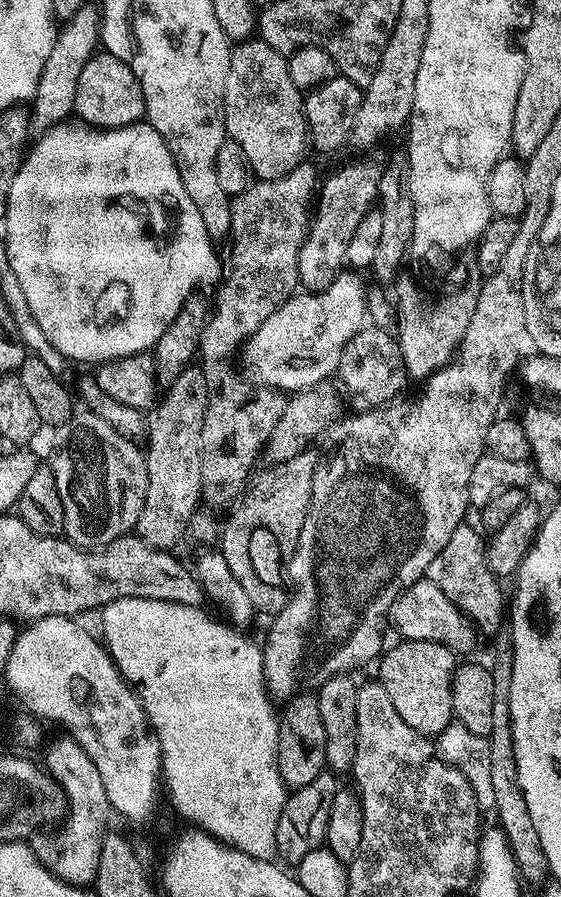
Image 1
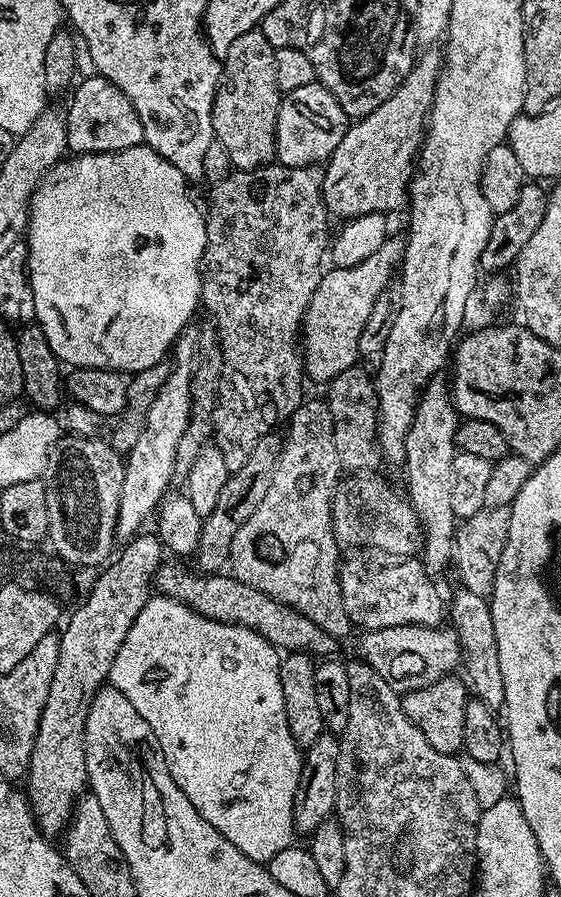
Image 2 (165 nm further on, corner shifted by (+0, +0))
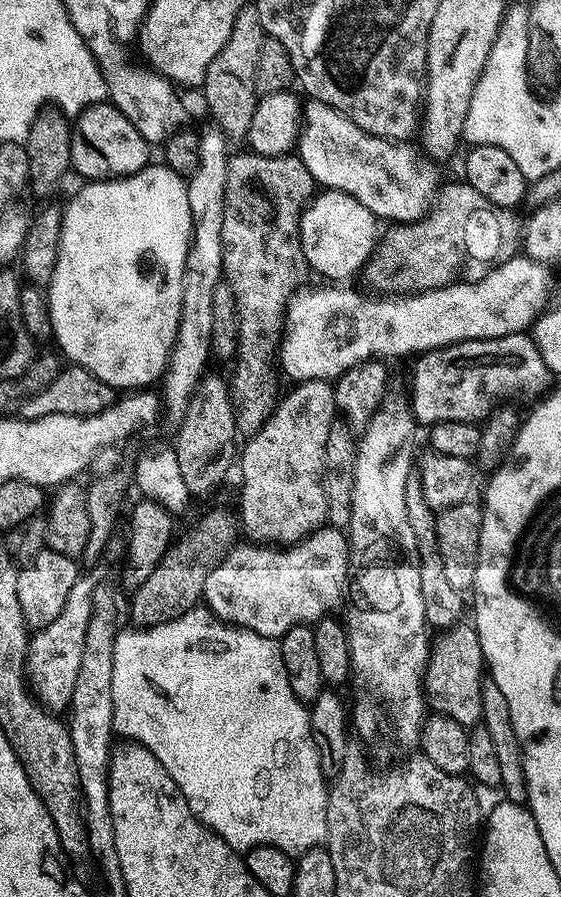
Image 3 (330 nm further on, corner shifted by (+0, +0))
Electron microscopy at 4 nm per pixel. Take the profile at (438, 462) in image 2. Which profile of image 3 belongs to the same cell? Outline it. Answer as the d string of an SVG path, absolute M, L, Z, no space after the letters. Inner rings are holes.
M412 470L408 480L406 480L406 508L408 509L408 520L410 520L410 525L416 535L417 548L419 550L421 581L419 592L424 599L426 621L431 627L453 627L463 617L461 614L464 608L464 596L463 593L454 591L444 574L444 562L442 562L437 542L437 513L426 502L421 475L416 470Z

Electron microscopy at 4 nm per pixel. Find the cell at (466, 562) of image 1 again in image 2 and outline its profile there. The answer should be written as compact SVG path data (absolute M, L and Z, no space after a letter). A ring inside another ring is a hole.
M461 586L456 590L452 600L450 596L450 626L460 639L463 675L475 699L486 702L486 706L493 710L503 709L506 686L502 678L502 665L498 662L498 638L494 634L491 603L485 597L472 594L470 590Z

